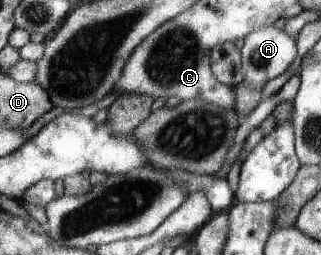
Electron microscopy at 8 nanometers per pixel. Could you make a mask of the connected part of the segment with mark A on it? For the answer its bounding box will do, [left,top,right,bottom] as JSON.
[239,25,297,87]

